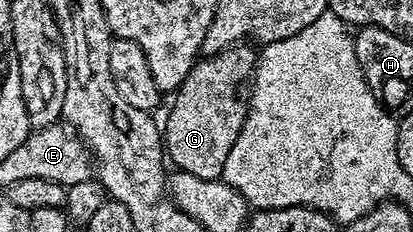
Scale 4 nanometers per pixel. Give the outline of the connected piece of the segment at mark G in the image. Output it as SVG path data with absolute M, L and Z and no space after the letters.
M237 44L227 46L217 54L201 57L175 91L173 98L176 99L168 110L168 119L162 122L166 158L175 169L190 172L190 176L202 176L202 180L214 180L223 175L226 156L230 156L230 148L234 148L234 140L238 140L238 132L242 132L242 124L248 115L250 83L258 62L257 51L251 48L248 44Z

